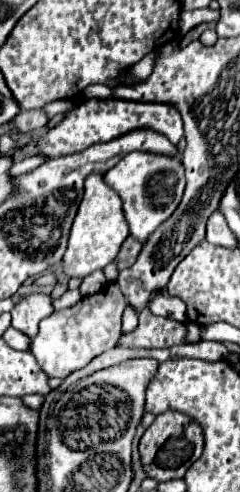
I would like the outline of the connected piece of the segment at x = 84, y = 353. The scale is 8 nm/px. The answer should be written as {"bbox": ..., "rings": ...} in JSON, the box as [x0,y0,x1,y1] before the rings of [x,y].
{"bbox":[31,284,127,378],"rings":[[[117,284],[105,286],[93,296],[83,296],[73,308],[53,312],[39,324],[39,332],[31,338],[31,354],[35,356],[41,370],[51,378],[67,378],[71,372],[89,364],[101,352],[117,346],[121,336],[121,314],[127,306],[125,296]]]}

